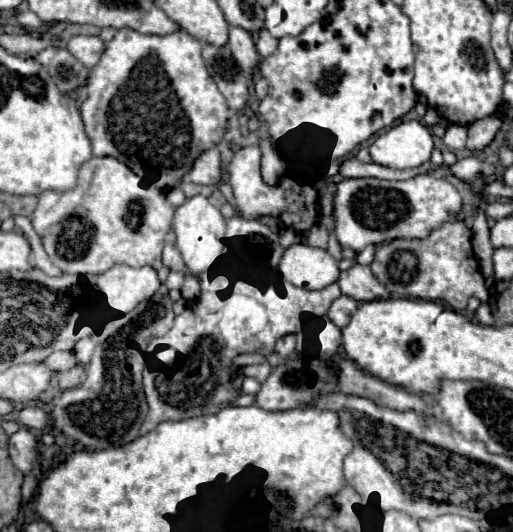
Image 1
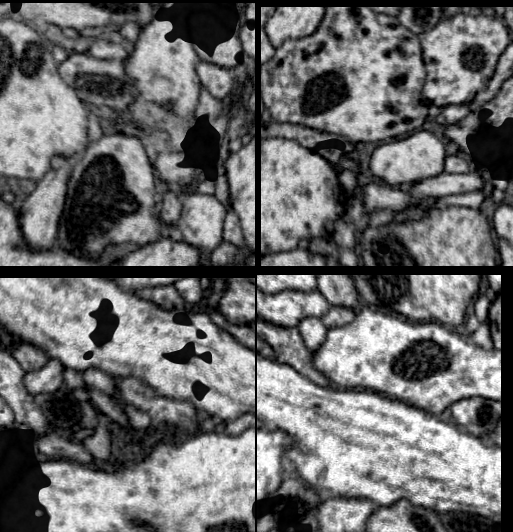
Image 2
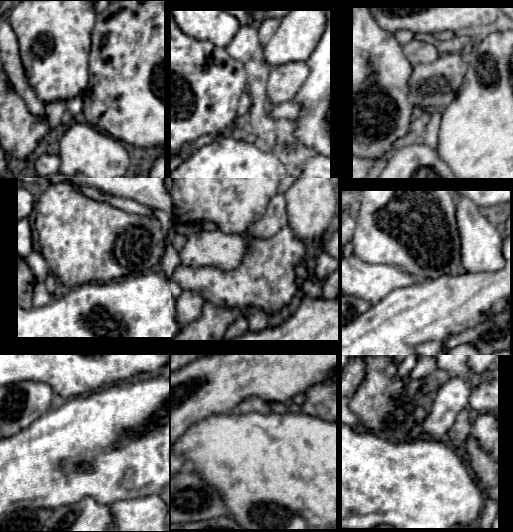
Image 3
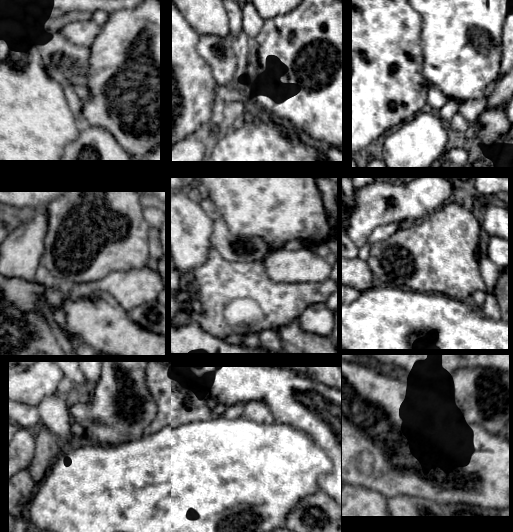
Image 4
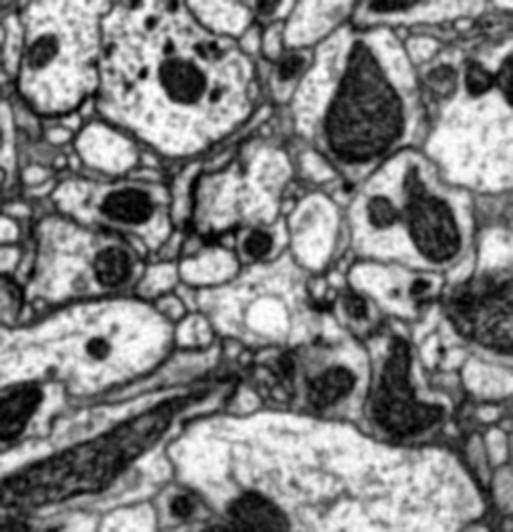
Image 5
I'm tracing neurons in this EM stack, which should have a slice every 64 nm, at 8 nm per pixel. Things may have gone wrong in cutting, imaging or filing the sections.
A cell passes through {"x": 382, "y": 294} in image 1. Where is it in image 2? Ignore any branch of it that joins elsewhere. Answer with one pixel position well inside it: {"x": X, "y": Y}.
{"x": 339, "y": 289}

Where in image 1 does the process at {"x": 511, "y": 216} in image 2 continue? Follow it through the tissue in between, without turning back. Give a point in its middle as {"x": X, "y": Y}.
{"x": 507, "y": 232}

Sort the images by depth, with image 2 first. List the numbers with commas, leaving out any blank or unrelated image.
2, 3, 4, 5, 1

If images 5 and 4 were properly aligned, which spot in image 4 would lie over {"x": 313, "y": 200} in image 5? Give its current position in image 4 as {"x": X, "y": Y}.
{"x": 186, "y": 206}

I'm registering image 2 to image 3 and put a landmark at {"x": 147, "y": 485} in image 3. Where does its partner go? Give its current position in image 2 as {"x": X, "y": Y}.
{"x": 344, "y": 490}

